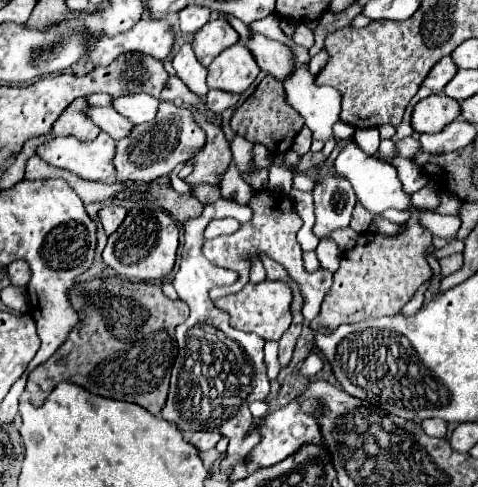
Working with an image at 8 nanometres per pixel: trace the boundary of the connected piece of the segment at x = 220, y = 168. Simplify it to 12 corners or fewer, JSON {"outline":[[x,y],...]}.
{"outline":[[188,107],[206,133],[190,159],[188,183],[218,185],[232,163],[230,145],[218,125],[198,107]]}

